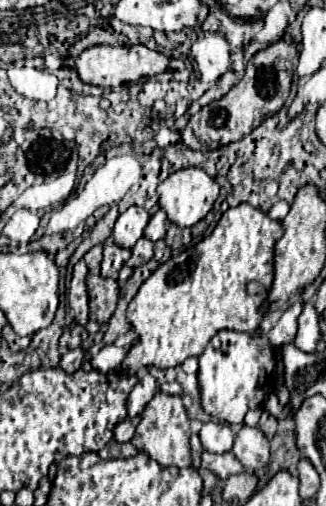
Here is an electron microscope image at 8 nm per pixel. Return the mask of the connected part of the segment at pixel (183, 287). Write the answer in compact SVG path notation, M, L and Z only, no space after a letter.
M250 204L228 208L210 236L158 266L158 270L154 270L152 276L142 284L128 306L128 320L138 332L140 340L128 352L132 352L140 364L176 368L186 358L200 356L218 330L236 330L248 334L258 332L264 318L262 308L268 300L268 292L274 280L274 244L282 234L282 222L268 218L268 214L260 208Z

